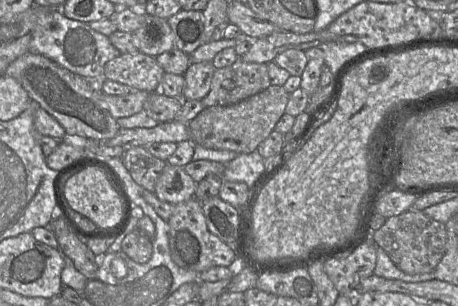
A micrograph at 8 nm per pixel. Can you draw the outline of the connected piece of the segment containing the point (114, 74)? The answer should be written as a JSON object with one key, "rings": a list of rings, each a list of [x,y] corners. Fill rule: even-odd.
{"rings":[[[142,52],[119,54],[104,66],[103,78],[128,86],[132,91],[159,91],[164,70],[156,58]]]}

